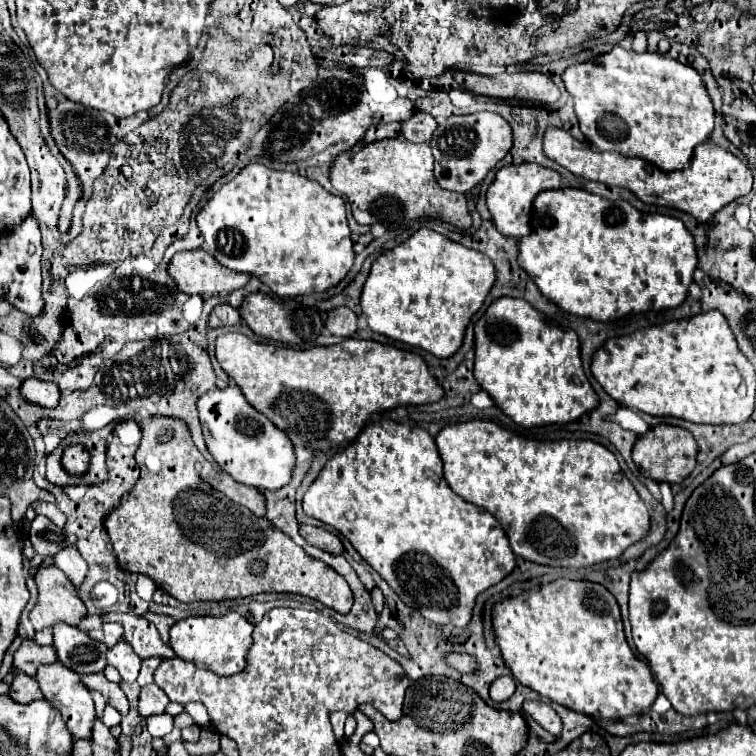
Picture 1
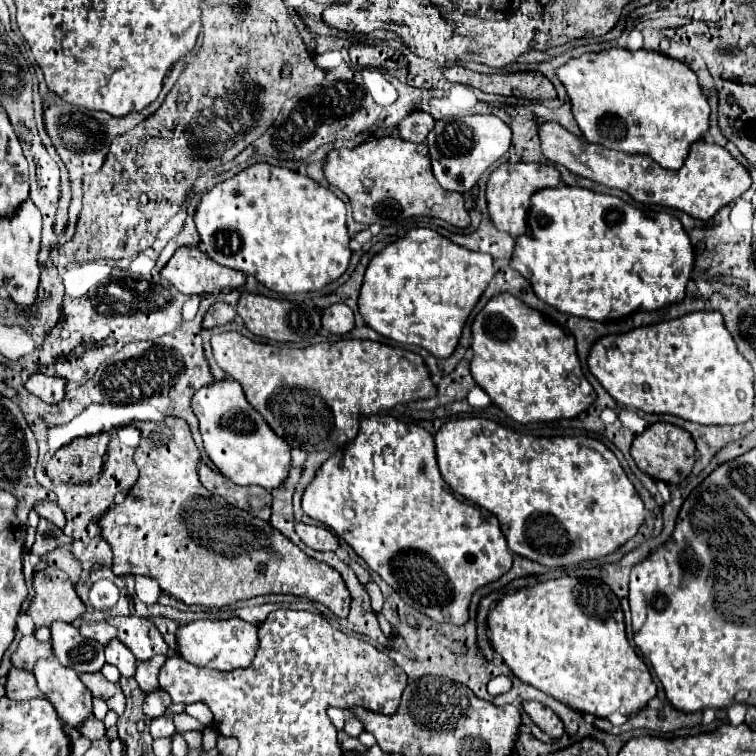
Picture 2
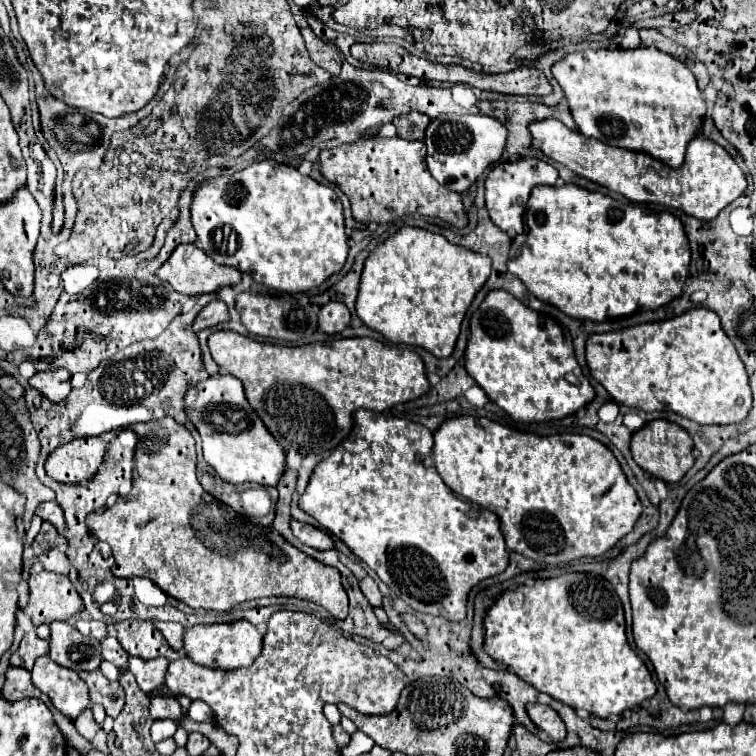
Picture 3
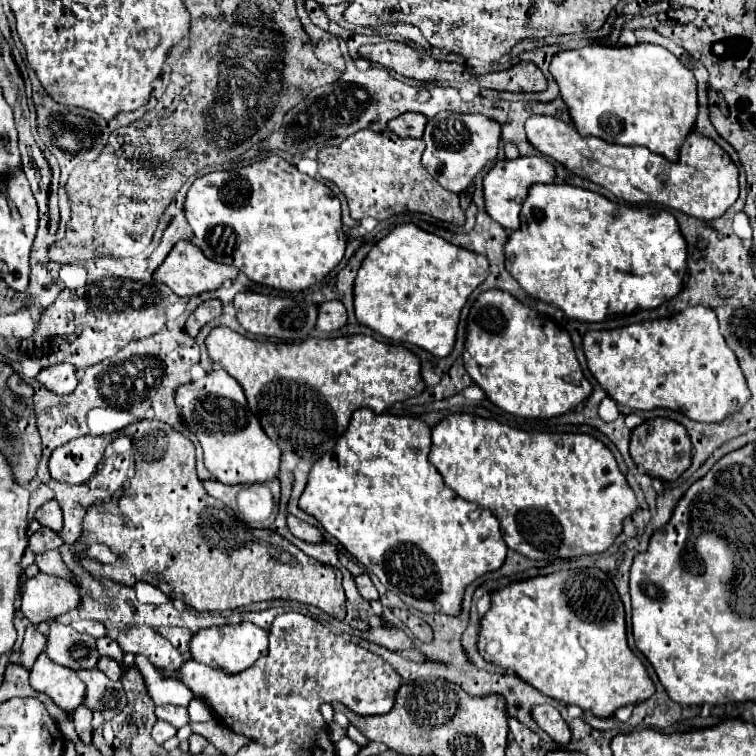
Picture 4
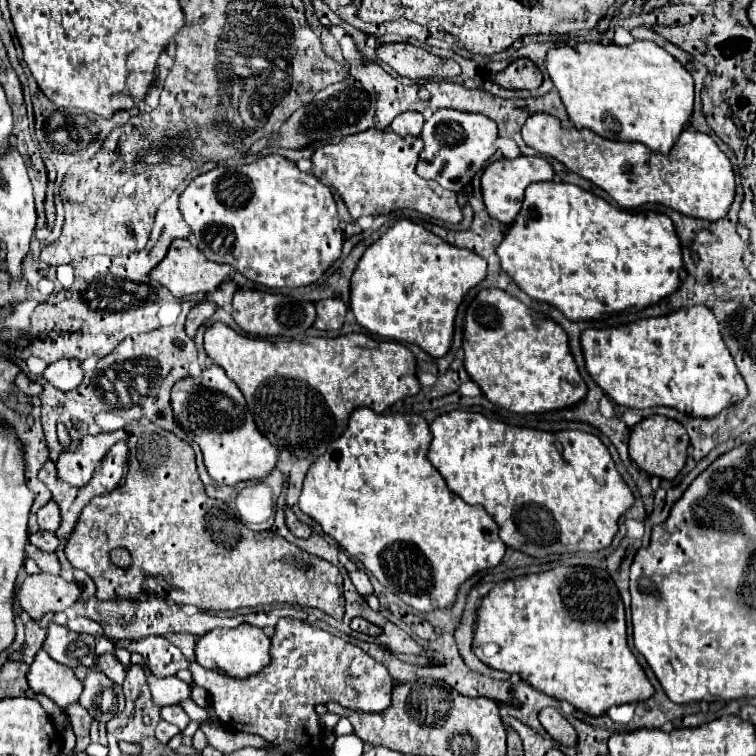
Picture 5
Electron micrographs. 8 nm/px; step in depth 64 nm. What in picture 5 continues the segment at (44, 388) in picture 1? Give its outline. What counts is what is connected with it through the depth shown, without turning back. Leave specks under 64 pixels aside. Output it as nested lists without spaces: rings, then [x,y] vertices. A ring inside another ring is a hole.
[[[62,358],[54,364],[50,364],[44,372],[42,372],[42,378],[48,380],[54,388],[62,390],[62,392],[68,392],[68,390],[74,390],[80,382],[82,382],[82,376],[84,376],[84,370],[80,368],[80,362],[70,358]]]

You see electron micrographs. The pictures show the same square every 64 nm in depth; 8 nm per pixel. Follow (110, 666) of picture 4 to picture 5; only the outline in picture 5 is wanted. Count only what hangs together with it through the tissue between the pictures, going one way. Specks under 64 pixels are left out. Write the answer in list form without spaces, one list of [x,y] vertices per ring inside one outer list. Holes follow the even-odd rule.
[[[114,654],[96,656],[96,668],[98,668],[100,672],[104,672],[104,674],[106,674],[112,682],[116,682],[116,684],[122,684],[124,678],[126,678],[126,668],[124,668]]]

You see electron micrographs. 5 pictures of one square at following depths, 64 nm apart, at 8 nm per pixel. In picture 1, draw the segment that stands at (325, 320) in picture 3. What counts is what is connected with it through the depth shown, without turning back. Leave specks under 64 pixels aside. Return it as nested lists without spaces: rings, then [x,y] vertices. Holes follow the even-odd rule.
[[[340,306],[328,312],[326,328],[338,338],[350,338],[358,330],[358,316],[350,308]]]

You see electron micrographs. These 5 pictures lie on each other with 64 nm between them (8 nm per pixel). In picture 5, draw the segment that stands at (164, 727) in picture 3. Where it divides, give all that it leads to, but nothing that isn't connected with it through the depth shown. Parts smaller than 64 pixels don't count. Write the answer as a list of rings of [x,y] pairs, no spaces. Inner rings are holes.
[[[160,720],[158,722],[158,726],[156,726],[156,738],[160,740],[160,742],[168,742],[172,736],[176,736],[176,734],[180,734],[180,730],[174,726],[174,724],[168,724],[168,722],[164,722],[164,720]]]

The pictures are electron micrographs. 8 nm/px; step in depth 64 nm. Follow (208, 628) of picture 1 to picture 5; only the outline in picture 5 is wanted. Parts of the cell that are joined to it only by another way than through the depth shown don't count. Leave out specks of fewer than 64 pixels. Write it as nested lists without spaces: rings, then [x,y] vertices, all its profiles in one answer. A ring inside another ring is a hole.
[[[240,624],[238,628],[216,628],[198,638],[194,654],[196,654],[196,662],[202,664],[204,668],[220,670],[228,676],[246,678],[248,674],[256,674],[258,670],[268,666],[270,638],[266,636],[262,628],[252,626],[252,624]]]

